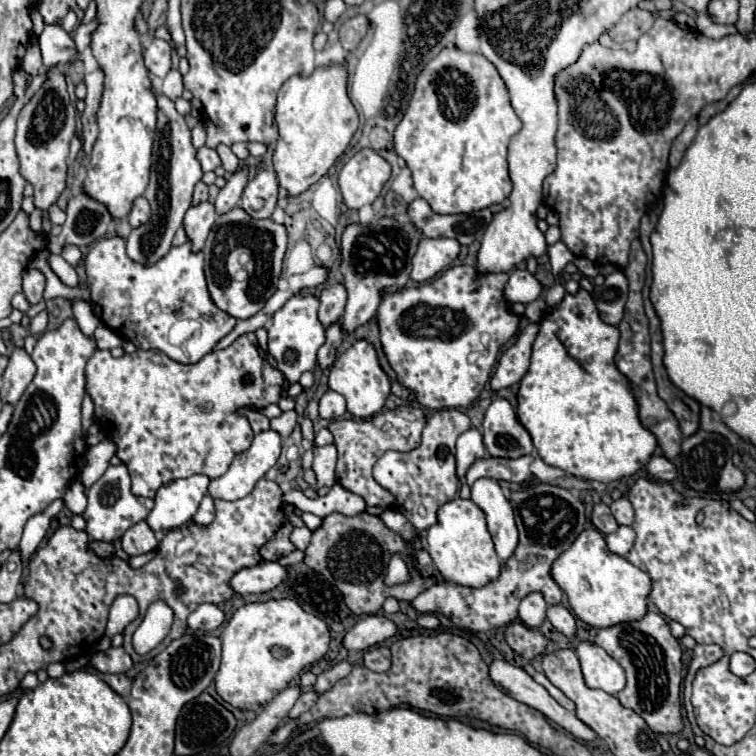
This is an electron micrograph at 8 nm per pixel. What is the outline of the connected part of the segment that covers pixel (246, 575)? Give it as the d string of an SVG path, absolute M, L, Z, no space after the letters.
M261 563L259 567L241 569L233 579L231 587L235 593L267 593L277 589L289 575L289 565L281 563Z

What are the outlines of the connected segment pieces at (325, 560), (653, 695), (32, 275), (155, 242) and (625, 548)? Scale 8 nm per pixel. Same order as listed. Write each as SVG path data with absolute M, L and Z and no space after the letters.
M367 513L367 517L333 517L327 515L321 525L325 531L313 531L311 543L305 549L305 563L315 569L319 575L325 579L331 579L335 587L343 593L345 605L355 613L355 615L373 615L375 611L381 609L383 601L387 597L395 597L397 601L411 601L415 599L423 589L435 585L441 581L441 577L431 575L431 577L417 577L415 581L399 587L385 587L383 575L389 563L389 557L399 551L403 559L413 561L413 549L421 551L423 543L415 535L411 541L405 541L401 535L393 533L379 517L373 517Z
M645 613L643 619L599 629L595 643L605 649L625 671L627 687L617 695L623 707L635 711L655 733L679 733L681 717L681 645L671 635L669 623L659 613Z
M27 269L23 273L23 295L31 305L37 305L43 299L45 289L45 275L37 269Z
M153 89L157 99L157 131L153 141L153 165L151 165L151 181L145 191L145 199L151 205L151 221L143 227L137 227L127 237L127 255L145 267L155 265L163 259L169 249L175 231L183 225L183 217L191 205L191 195L195 185L201 181L201 165L195 157L195 147L191 145L191 131L185 125L183 115L177 113L175 103L165 97L161 91Z
M619 527L615 533L609 533L605 537L609 551L613 551L615 555L627 557L627 553L631 551L633 543L635 543L635 531L631 527Z

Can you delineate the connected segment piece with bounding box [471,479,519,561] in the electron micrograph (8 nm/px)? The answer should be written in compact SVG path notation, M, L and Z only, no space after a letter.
M477 479L471 487L471 501L485 513L495 551L503 561L507 561L519 545L519 533L513 509L505 499L499 483L495 479Z

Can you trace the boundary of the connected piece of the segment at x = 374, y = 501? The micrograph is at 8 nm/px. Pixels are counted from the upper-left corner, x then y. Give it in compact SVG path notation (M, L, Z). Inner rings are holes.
M401 405L393 411L377 413L369 419L333 419L329 423L329 431L335 437L335 447L339 451L337 457L337 483L341 483L347 491L359 495L365 499L367 505L381 505L383 509L393 505L393 495L385 491L381 485L371 479L371 467L377 463L377 459L389 451L411 451L421 443L421 431L425 427L425 415L419 407L413 405Z

